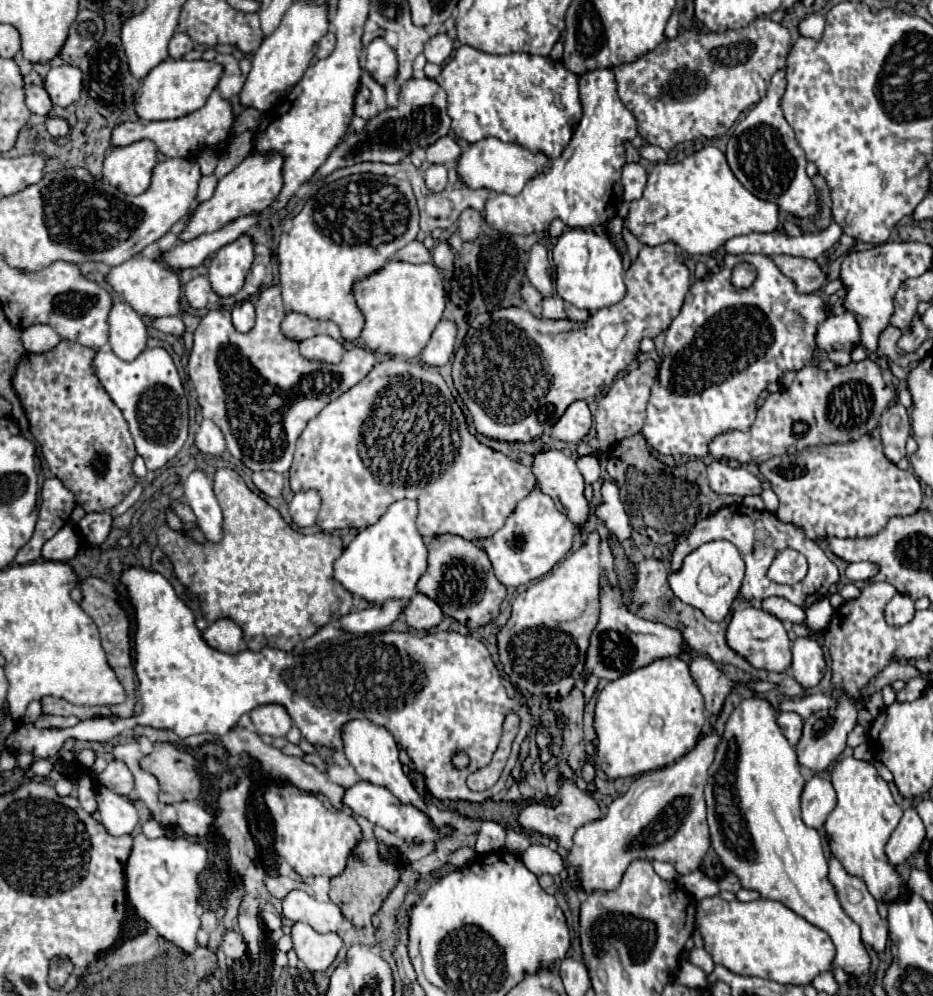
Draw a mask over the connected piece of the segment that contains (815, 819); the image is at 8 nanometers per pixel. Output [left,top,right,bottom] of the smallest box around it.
[802,777,836,829]

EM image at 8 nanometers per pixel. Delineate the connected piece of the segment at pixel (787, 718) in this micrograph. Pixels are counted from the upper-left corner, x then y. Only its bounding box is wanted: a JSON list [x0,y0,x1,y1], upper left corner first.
[776,713,802,745]

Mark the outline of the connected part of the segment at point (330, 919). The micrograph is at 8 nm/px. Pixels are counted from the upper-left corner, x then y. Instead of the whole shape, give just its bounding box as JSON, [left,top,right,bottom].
[282,889,344,933]

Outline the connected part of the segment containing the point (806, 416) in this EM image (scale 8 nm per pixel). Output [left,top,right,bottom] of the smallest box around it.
[710,357,894,465]

